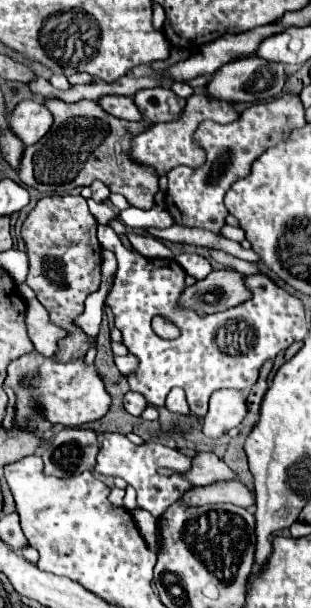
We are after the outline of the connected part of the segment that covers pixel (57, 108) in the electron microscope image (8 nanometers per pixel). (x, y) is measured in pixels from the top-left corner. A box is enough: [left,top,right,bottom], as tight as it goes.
[18,97,158,209]

